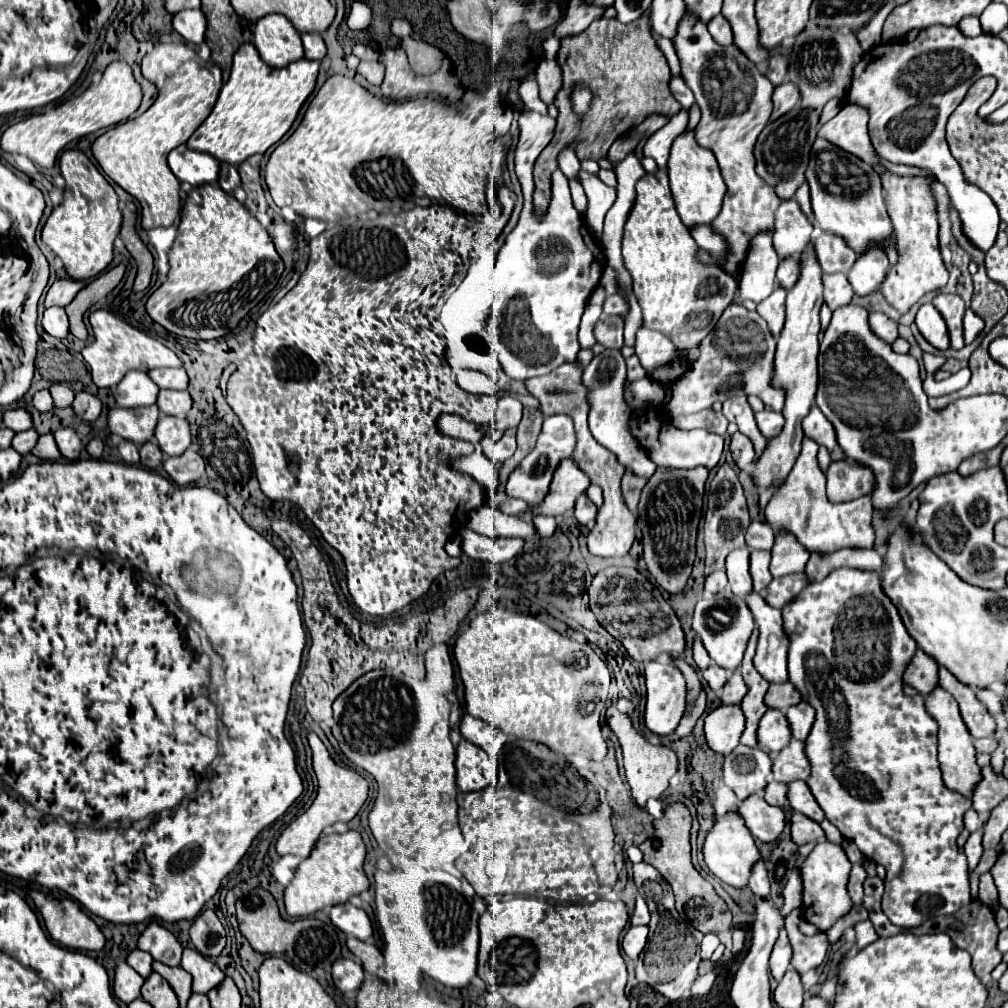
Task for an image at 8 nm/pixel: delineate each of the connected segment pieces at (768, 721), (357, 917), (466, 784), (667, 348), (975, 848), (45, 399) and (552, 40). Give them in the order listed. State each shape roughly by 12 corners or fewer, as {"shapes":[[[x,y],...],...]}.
{"shapes":[[[769,709],[759,723],[763,751],[777,753],[791,741],[787,717]],[[351,903],[335,905],[331,923],[367,941],[373,935],[367,913]],[[461,739],[455,757],[457,787],[481,791],[483,749]],[[637,331],[635,355],[647,373],[673,363],[677,349],[665,335]],[[983,829],[969,835],[965,843],[968,867],[973,871],[981,859]],[[49,391],[33,395],[33,407],[41,413],[53,409]],[[549,35],[543,42],[545,58],[555,59],[559,37]]]}

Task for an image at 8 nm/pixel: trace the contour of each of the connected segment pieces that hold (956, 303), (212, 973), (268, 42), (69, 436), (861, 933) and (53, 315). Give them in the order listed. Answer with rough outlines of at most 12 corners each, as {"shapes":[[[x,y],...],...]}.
{"shapes":[[[937,293],[933,305],[947,323],[951,349],[963,349],[965,303]],[[183,951],[181,967],[191,973],[195,993],[209,993],[225,979],[211,959]],[[285,15],[255,23],[253,45],[271,67],[303,57],[297,29]],[[73,429],[53,433],[59,453],[75,461],[83,449]],[[869,921],[855,925],[857,949],[877,941],[877,933]],[[63,307],[45,309],[43,329],[57,339],[69,333]]]}

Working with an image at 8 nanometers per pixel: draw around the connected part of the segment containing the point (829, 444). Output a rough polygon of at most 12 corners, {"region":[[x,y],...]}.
{"region":[[817,405],[803,419],[805,437],[829,451],[835,429]]}

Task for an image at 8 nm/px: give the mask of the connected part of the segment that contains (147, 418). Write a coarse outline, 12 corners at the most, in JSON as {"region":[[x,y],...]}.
{"region":[[157,405],[113,407],[107,425],[135,445],[153,437]]}

